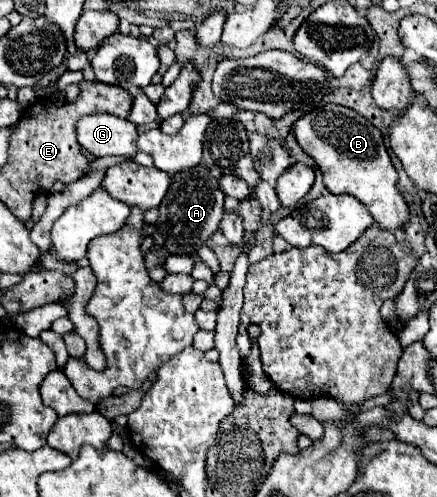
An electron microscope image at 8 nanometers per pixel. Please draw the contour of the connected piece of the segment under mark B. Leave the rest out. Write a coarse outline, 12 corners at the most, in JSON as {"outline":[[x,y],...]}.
{"outline":[[328,104],[294,124],[332,194],[390,232],[410,222],[382,132]]}

